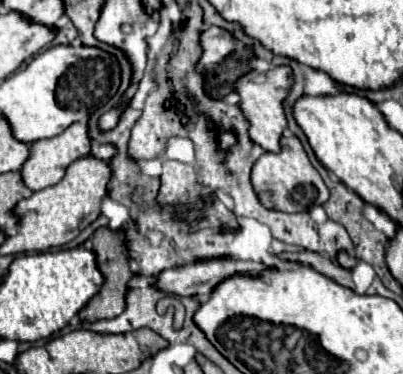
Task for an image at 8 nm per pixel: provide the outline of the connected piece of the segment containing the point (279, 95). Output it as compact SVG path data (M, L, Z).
M277 66L277 68L263 72L263 74L249 72L243 78L239 78L235 84L235 90L241 96L239 104L251 122L249 134L267 152L281 152L281 136L287 130L285 100L291 92L291 84L293 84L293 70L289 66Z

